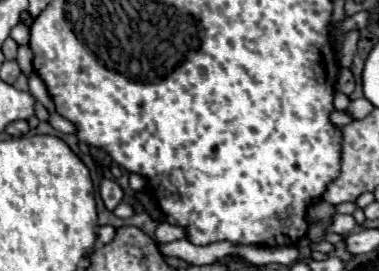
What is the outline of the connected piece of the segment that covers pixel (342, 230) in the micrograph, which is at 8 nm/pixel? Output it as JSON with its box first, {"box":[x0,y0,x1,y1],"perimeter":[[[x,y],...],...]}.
{"box":[328,214,356,236],"perimeter":[[[338,214],[338,216],[334,216],[334,222],[332,222],[332,226],[328,230],[346,236],[346,234],[350,234],[354,230],[354,226],[356,226],[356,220],[354,220],[352,214]]]}

